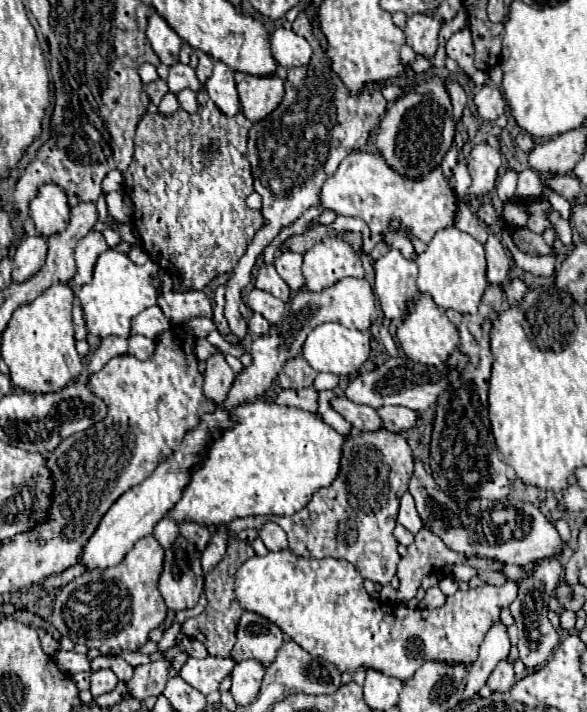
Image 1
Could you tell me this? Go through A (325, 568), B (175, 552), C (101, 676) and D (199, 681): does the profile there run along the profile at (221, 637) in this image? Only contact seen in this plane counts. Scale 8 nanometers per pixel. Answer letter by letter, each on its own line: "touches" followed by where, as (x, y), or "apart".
A: touches (233, 585)
B: touches (203, 585)
C: apart
D: touches (218, 656)

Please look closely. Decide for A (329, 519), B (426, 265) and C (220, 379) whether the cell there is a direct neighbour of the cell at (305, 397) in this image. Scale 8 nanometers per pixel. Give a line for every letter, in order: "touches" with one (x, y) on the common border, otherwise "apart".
A: apart
B: apart
C: apart

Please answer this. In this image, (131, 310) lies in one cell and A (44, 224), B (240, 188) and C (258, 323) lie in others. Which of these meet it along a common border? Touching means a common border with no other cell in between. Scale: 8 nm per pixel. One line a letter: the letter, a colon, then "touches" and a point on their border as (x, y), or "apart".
A: apart
B: touches (154, 262)
C: apart

